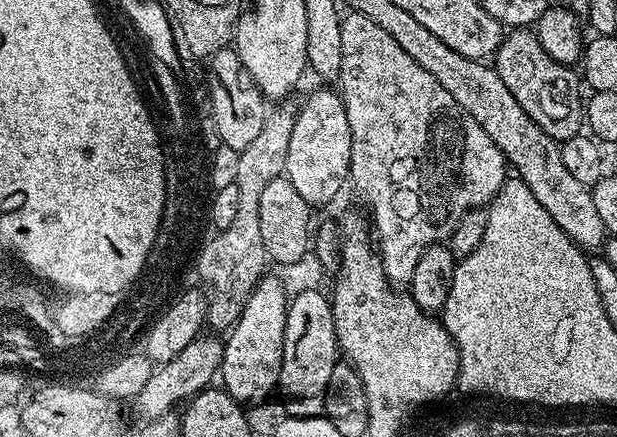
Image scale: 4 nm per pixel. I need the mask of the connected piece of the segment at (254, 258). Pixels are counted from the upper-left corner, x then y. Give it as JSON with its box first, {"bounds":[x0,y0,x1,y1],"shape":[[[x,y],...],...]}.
{"bounds":[196,100,298,332],"shape":[[[286,100],[267,113],[264,120],[264,128],[260,128],[260,136],[248,144],[248,148],[238,151],[238,163],[236,164],[236,180],[234,187],[238,195],[236,196],[236,216],[232,219],[232,224],[224,228],[221,232],[215,233],[207,238],[203,244],[200,256],[196,260],[196,267],[202,272],[202,278],[206,279],[207,285],[210,286],[211,308],[210,320],[206,324],[211,331],[226,332],[237,322],[239,316],[244,312],[248,304],[248,296],[256,288],[256,284],[267,273],[268,259],[264,240],[260,237],[260,196],[264,192],[264,187],[277,178],[283,177],[288,160],[288,140],[292,140],[292,124],[296,124],[298,115],[295,103]]]}

